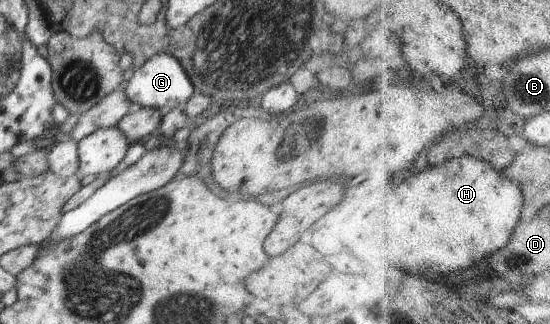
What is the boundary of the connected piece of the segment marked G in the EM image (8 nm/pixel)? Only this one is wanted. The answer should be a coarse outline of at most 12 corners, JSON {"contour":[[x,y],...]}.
{"contour":[[159,52],[134,71],[127,97],[172,110],[197,95],[181,62]]}

